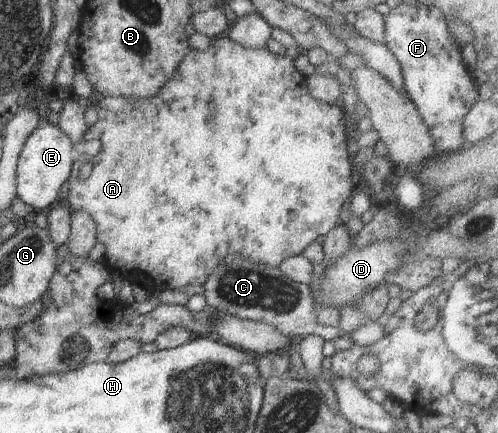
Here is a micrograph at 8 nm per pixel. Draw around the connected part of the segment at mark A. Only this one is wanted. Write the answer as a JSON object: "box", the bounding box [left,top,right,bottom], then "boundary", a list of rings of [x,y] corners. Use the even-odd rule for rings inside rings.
{"box":[67,35,354,291],"boundary":[[[223,35],[213,38],[210,48],[204,52],[192,50],[180,62],[174,76],[166,82],[156,98],[95,98],[91,105],[98,116],[86,130],[83,141],[100,140],[100,152],[97,156],[80,153],[76,157],[68,178],[70,194],[67,202],[72,211],[84,210],[94,220],[96,241],[106,247],[103,262],[111,273],[116,272],[130,284],[137,282],[149,291],[188,285],[203,286],[210,272],[226,254],[244,256],[266,266],[278,267],[284,260],[302,254],[318,236],[325,236],[336,228],[336,224],[341,224],[340,210],[351,199],[354,186],[351,178],[353,149],[346,114],[339,103],[322,104],[314,100],[306,90],[307,77],[298,72],[294,63],[290,57],[275,56],[267,49],[242,48]],[[85,164],[90,164],[92,171],[87,179],[81,179],[80,171]]]}

